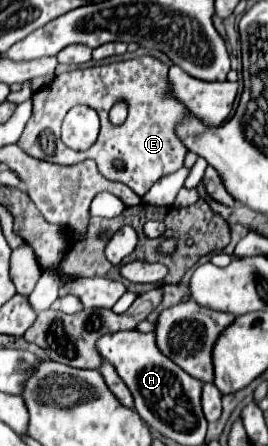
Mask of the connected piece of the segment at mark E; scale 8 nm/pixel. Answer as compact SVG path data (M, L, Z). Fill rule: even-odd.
M144 55L140 59L116 61L108 65L74 69L56 75L48 87L32 95L34 109L22 137L18 139L20 149L24 149L28 155L36 159L44 159L58 165L74 165L84 159L94 159L98 171L106 179L126 183L138 197L144 197L144 193L160 177L184 167L184 157L188 153L186 145L176 135L174 127L190 113L190 109L172 95L168 69L170 67L160 59ZM118 99L128 101L128 119L122 125L112 125L108 119L108 111ZM74 105L94 107L102 123L98 141L88 151L80 153L68 149L60 139L62 119ZM116 161L122 161L124 169L114 167Z

